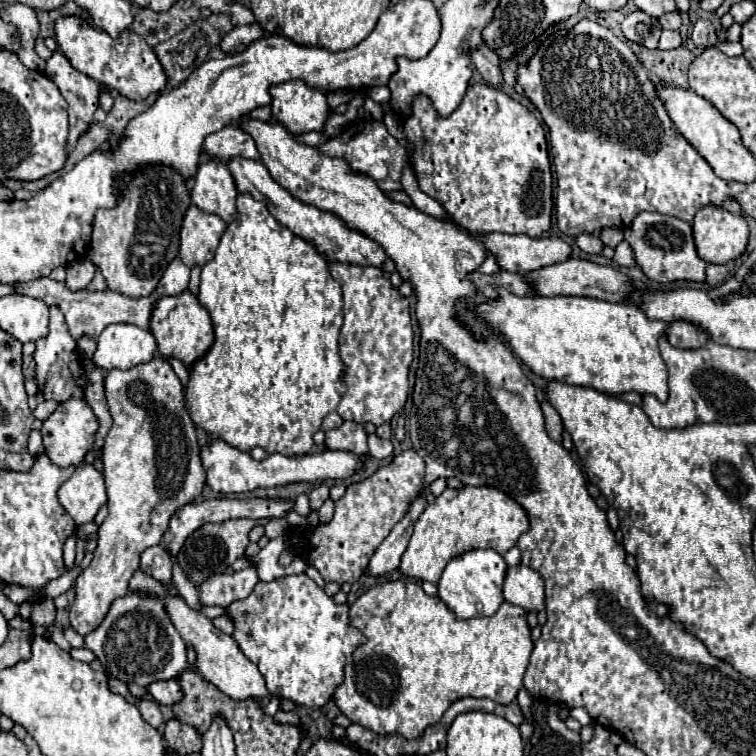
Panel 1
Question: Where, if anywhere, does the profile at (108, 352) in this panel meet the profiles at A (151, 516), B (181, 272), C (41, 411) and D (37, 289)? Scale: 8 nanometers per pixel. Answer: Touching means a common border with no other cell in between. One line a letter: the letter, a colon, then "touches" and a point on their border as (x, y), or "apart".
A: touches (133, 366)
B: apart
C: apart
D: touches (122, 323)

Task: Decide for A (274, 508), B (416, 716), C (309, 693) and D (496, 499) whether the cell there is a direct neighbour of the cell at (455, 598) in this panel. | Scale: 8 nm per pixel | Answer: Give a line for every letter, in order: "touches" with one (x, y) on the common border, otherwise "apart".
A: apart
B: touches (466, 618)
C: apart
D: touches (465, 552)

